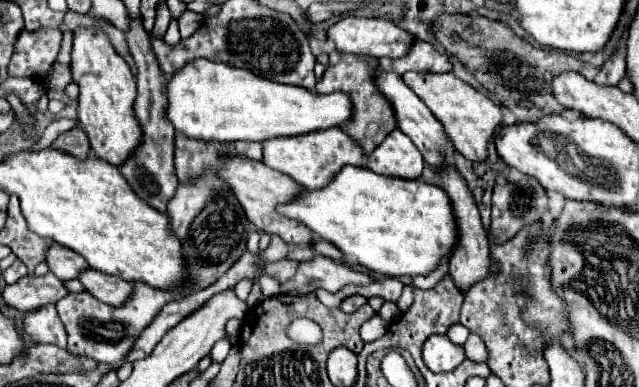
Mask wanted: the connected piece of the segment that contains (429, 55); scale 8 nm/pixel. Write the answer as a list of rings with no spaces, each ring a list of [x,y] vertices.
[[[415,41],[411,53],[401,59],[379,59],[379,69],[381,71],[393,71],[393,73],[451,73],[453,65],[447,55],[439,53],[431,43],[425,41]]]

